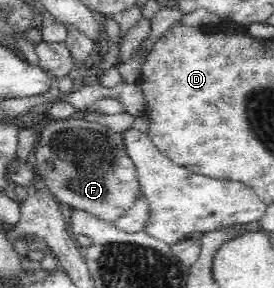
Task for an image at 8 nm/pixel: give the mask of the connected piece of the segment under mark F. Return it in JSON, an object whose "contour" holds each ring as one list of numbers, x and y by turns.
{"contour":[[78,115,71,118,51,118,37,136,34,145,37,169,59,203,71,207,74,211,84,211,99,220,111,223,133,206,135,197,140,192,140,185,135,164,125,151,122,134,107,125,87,122]]}

